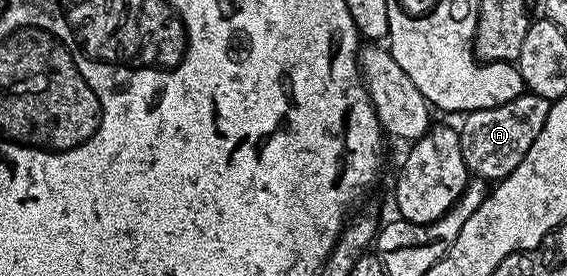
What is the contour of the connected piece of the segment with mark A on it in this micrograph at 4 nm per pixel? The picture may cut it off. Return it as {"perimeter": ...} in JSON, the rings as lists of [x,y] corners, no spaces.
{"perimeter":[[[529,92],[496,108],[479,109],[467,114],[461,120],[463,123],[458,132],[463,161],[469,172],[484,181],[501,181],[512,174],[542,133],[550,105],[551,102],[546,98]]]}

